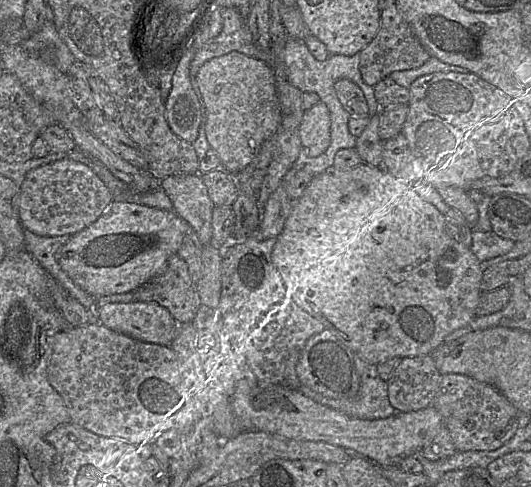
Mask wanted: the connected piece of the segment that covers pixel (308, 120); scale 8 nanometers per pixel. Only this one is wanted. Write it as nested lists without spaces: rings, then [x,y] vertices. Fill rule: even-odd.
[[[323,102],[304,112],[299,127],[302,149],[311,158],[324,154],[331,144],[331,118]]]

